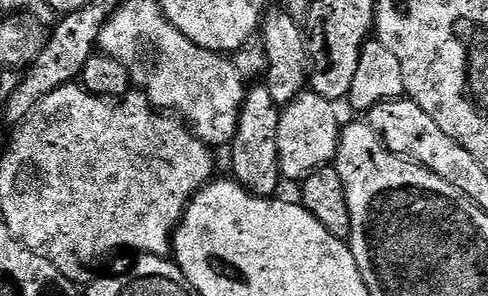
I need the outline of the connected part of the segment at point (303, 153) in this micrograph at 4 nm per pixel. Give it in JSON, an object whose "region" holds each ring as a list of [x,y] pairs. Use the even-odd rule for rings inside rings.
{"region":[[[315,96],[303,99],[300,104],[298,102],[288,105],[286,109],[279,115],[278,126],[278,152],[280,162],[280,173],[287,179],[301,182],[308,175],[315,173],[316,170],[324,169],[332,165],[338,157],[339,139],[342,137],[342,127],[338,122],[331,118],[329,108],[331,108],[330,101],[320,99]]]}

